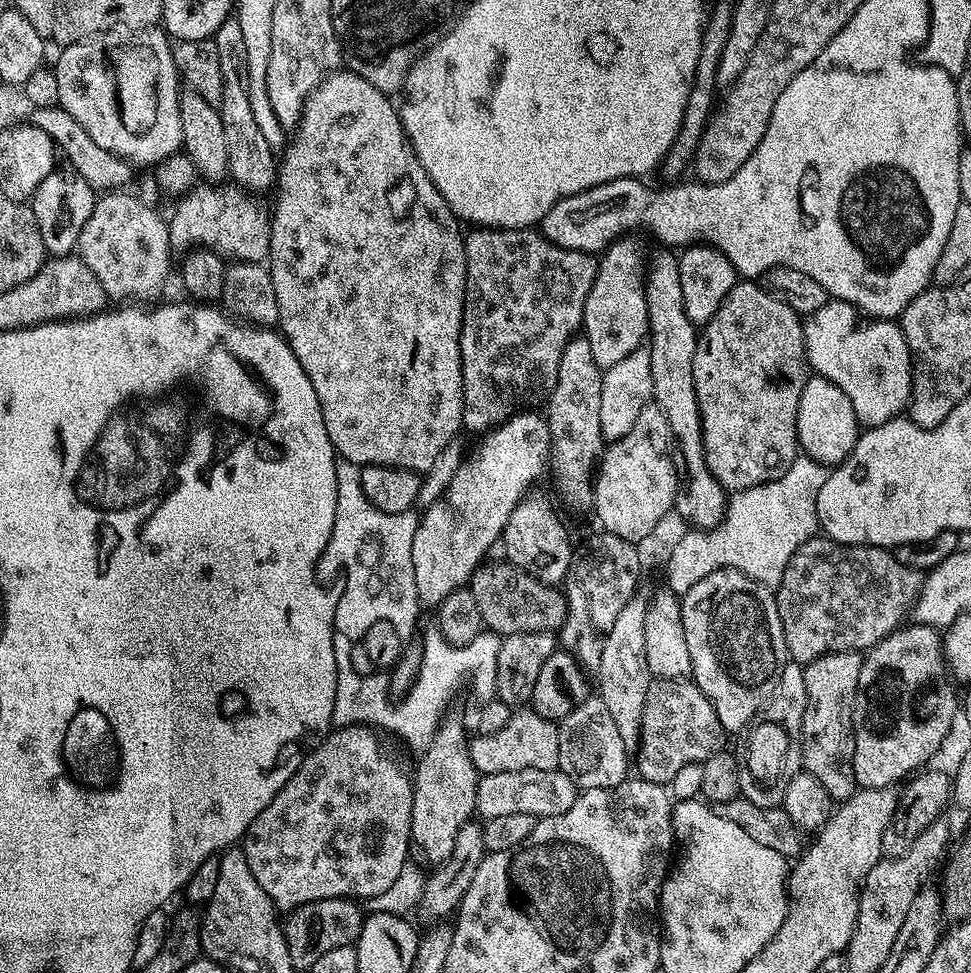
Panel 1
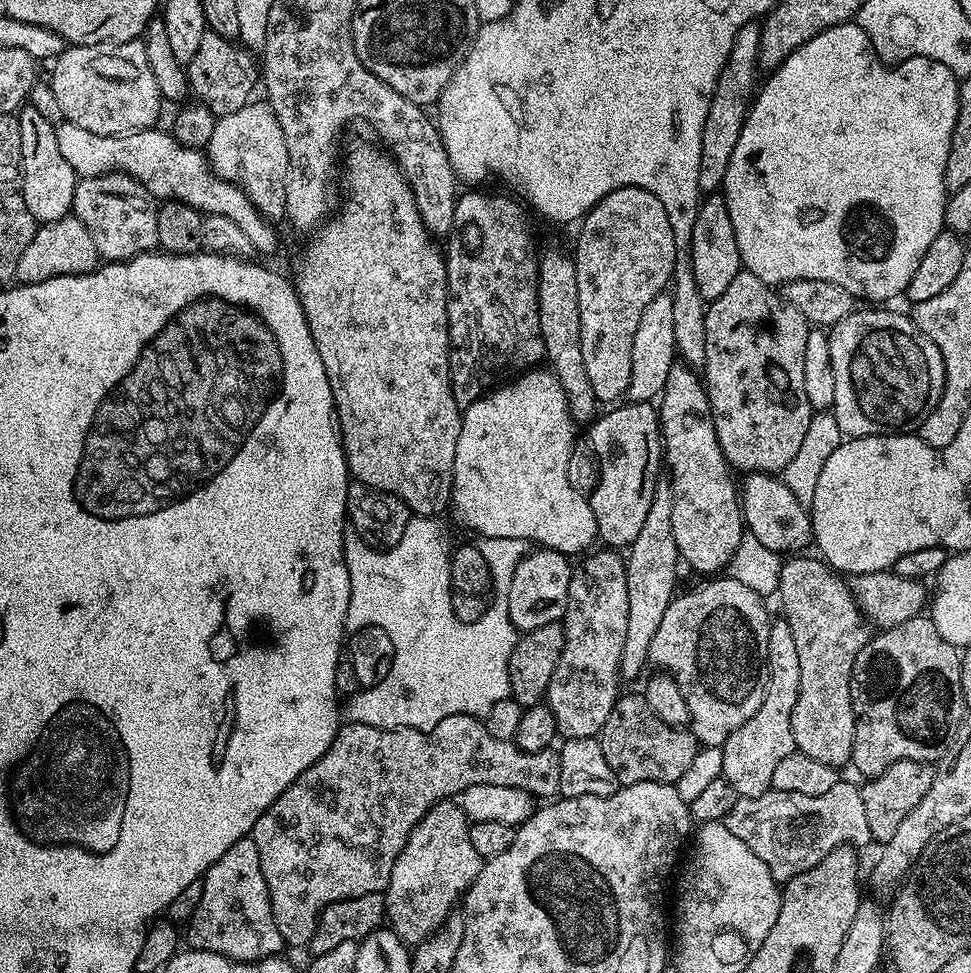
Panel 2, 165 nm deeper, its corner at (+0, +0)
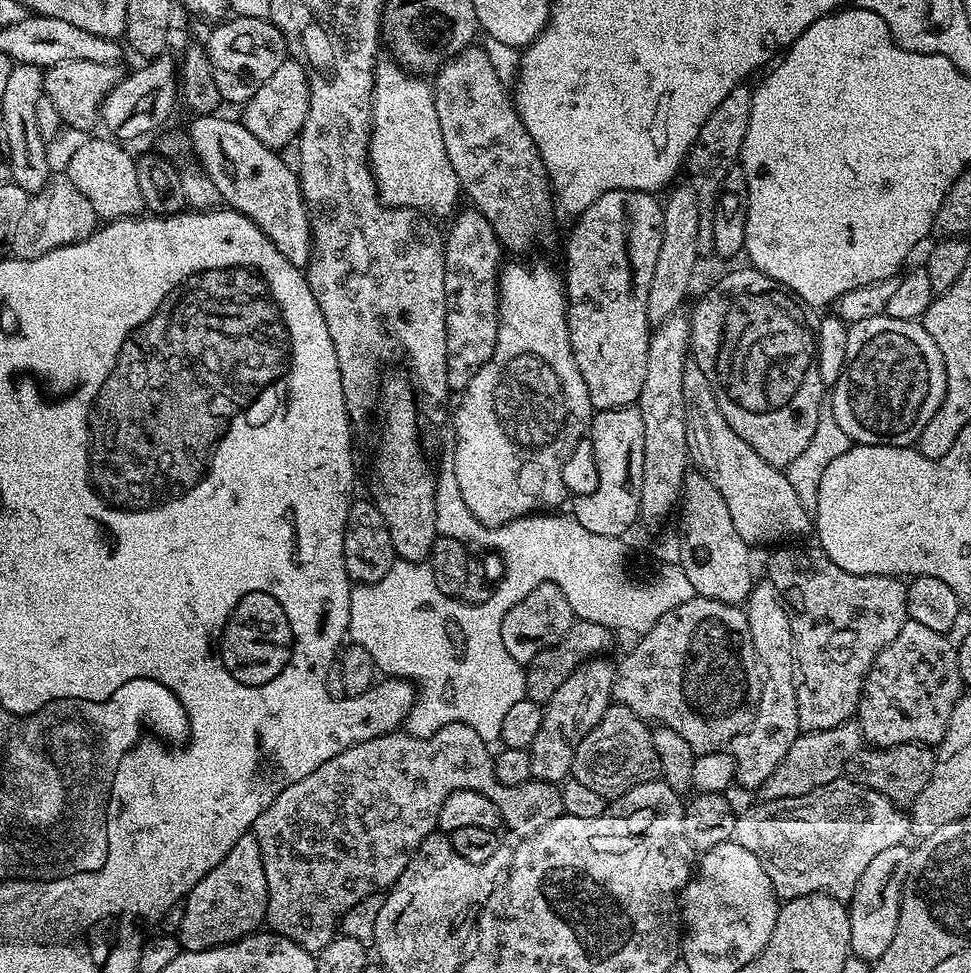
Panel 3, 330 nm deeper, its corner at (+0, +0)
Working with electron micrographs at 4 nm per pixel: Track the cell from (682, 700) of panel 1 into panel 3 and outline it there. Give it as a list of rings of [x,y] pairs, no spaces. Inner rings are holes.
[[[609,704],[598,726],[594,726],[594,730],[582,738],[574,754],[570,776],[582,782],[582,786],[594,790],[594,794],[605,798],[621,796],[634,786],[657,779],[660,776],[660,763],[654,750],[652,728],[626,705]]]

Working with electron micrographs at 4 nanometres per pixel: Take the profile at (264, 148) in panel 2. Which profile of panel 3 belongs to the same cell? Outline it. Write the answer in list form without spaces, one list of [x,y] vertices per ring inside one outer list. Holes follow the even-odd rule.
[[[287,59],[274,70],[271,78],[262,82],[262,87],[254,93],[247,104],[243,105],[242,122],[258,142],[267,148],[284,150],[288,143],[299,137],[302,126],[306,122],[306,114],[310,110],[310,86],[308,85],[308,71],[294,59]]]

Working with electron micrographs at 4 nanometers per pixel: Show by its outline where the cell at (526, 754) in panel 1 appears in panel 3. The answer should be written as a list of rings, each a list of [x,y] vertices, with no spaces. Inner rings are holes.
[[[447,724],[426,738],[409,736],[407,731],[397,730],[387,732],[378,738],[370,738],[366,742],[358,742],[354,746],[342,750],[342,754],[334,754],[334,758],[330,758],[330,762],[322,762],[322,766],[318,766],[318,770],[314,770],[314,774],[306,774],[306,778],[302,778],[302,782],[294,782],[294,786],[286,786],[286,790],[282,790],[282,794],[278,794],[278,798],[274,798],[271,806],[262,810],[262,814],[254,825],[254,831],[258,838],[258,850],[262,850],[262,870],[266,870],[268,901],[266,902],[264,924],[271,931],[290,938],[290,942],[302,946],[302,950],[313,954],[322,951],[331,940],[336,939],[340,919],[343,918],[346,910],[350,910],[350,906],[354,906],[354,902],[362,902],[362,898],[370,898],[375,892],[384,892],[392,887],[398,874],[402,874],[402,870],[406,870],[406,866],[412,855],[418,850],[418,846],[422,846],[422,842],[427,836],[431,836],[437,831],[438,814],[442,810],[442,802],[446,802],[446,798],[450,798],[450,794],[454,794],[458,790],[474,790],[478,794],[490,798],[490,802],[494,802],[494,806],[498,806],[498,814],[503,827],[505,829],[508,827],[516,835],[516,838],[538,834],[538,830],[542,830],[542,826],[550,826],[550,822],[554,822],[554,818],[565,815],[559,783],[551,780],[531,779],[518,786],[506,786],[502,782],[498,782],[498,778],[494,774],[494,756],[491,751],[488,753],[488,748],[489,745],[478,734],[478,730],[465,724]]]

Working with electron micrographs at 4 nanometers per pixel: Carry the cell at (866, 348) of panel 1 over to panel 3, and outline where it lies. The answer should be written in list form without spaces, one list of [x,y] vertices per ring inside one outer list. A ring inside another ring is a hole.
[[[886,314],[851,325],[848,334],[845,366],[830,392],[834,422],[858,444],[893,444],[899,448],[915,445],[946,394],[946,370],[934,338],[926,334],[923,323],[890,318]]]

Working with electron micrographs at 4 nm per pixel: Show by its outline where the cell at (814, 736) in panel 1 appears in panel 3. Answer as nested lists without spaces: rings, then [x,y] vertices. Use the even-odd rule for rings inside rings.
[[[780,546],[775,549],[776,552],[768,560],[768,572],[766,578],[774,582],[778,594],[784,600],[784,606],[788,610],[790,626],[794,634],[794,646],[796,647],[796,666],[798,669],[798,679],[796,681],[796,693],[798,694],[798,722],[804,732],[817,732],[818,730],[830,730],[834,726],[842,726],[849,723],[857,715],[860,706],[860,694],[864,690],[864,679],[868,677],[868,671],[876,661],[876,655],[880,653],[894,638],[898,638],[898,630],[908,619],[908,607],[906,598],[908,597],[907,583],[898,576],[883,576],[882,574],[850,574],[842,570],[830,557],[828,557],[823,548],[813,546],[813,548],[796,548],[800,546]]]

